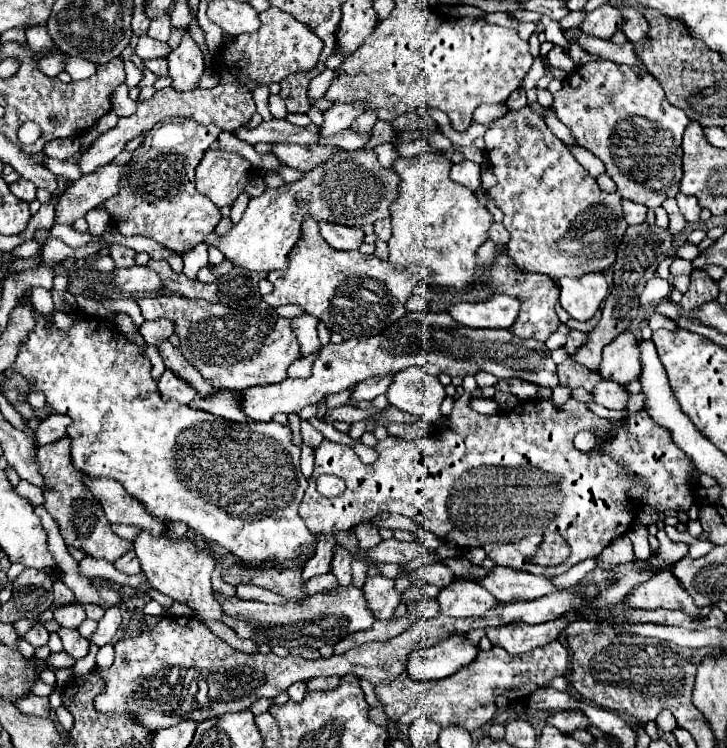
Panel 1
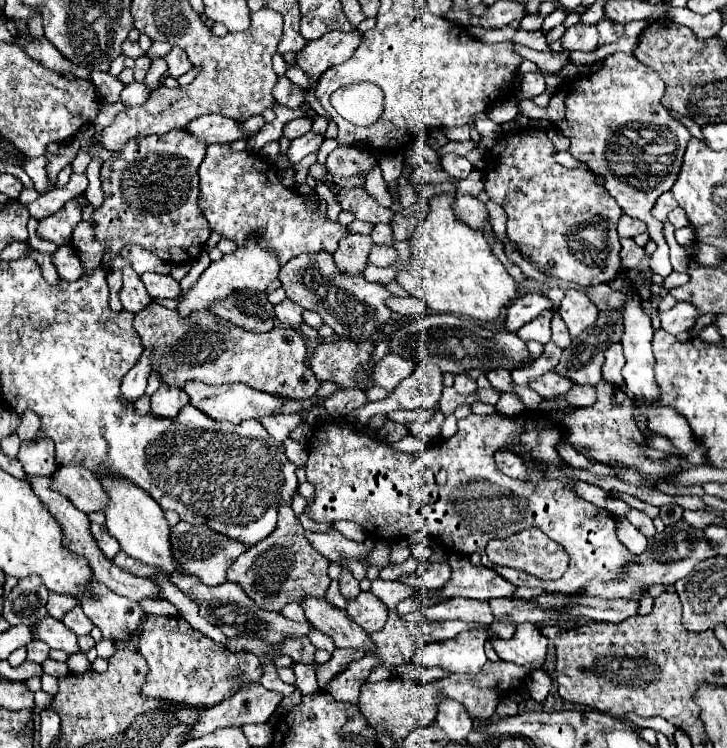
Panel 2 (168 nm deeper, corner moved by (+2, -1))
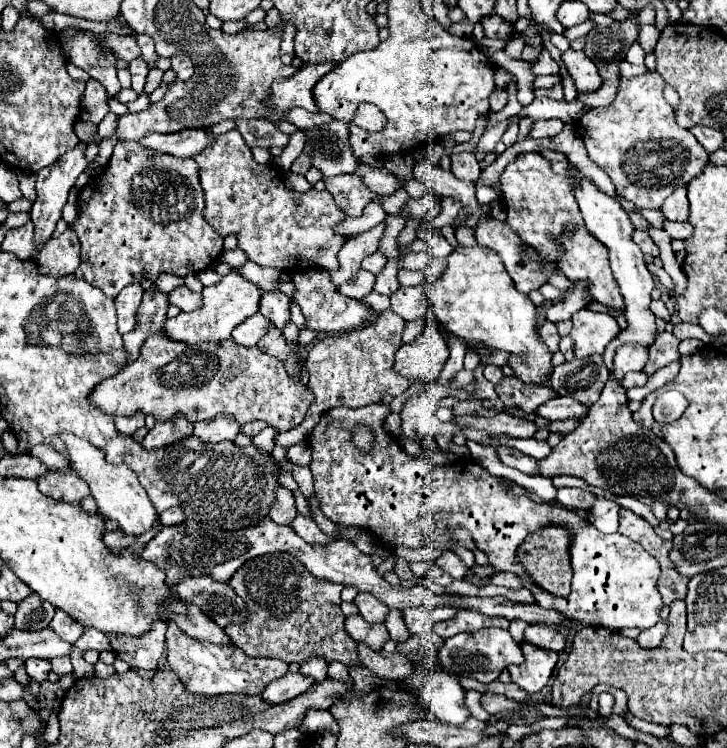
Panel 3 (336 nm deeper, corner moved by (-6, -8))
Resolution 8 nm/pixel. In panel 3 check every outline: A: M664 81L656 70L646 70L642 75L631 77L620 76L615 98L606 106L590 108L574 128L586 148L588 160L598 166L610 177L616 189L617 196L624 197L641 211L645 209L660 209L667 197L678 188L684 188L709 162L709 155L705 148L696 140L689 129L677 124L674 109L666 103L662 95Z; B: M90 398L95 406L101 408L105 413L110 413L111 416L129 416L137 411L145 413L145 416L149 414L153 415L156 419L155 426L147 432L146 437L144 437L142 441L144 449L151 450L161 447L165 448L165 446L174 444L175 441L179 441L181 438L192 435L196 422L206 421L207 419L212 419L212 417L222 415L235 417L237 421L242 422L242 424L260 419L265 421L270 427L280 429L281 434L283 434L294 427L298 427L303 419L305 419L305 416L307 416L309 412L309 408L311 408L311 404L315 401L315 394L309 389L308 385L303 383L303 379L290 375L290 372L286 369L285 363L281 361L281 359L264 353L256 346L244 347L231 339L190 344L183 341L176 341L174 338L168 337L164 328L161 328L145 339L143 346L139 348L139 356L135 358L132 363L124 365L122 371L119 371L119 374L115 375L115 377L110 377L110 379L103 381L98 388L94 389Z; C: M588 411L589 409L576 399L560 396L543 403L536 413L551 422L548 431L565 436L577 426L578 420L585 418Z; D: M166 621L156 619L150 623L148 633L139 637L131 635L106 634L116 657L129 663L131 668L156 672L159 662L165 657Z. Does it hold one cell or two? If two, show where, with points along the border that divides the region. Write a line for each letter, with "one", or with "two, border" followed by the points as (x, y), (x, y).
A: one
B: two, border (156, 421), (163, 420), (175, 412), (180, 412), (193, 424)
C: two, border (578, 419), (559, 419), (551, 422)
D: one

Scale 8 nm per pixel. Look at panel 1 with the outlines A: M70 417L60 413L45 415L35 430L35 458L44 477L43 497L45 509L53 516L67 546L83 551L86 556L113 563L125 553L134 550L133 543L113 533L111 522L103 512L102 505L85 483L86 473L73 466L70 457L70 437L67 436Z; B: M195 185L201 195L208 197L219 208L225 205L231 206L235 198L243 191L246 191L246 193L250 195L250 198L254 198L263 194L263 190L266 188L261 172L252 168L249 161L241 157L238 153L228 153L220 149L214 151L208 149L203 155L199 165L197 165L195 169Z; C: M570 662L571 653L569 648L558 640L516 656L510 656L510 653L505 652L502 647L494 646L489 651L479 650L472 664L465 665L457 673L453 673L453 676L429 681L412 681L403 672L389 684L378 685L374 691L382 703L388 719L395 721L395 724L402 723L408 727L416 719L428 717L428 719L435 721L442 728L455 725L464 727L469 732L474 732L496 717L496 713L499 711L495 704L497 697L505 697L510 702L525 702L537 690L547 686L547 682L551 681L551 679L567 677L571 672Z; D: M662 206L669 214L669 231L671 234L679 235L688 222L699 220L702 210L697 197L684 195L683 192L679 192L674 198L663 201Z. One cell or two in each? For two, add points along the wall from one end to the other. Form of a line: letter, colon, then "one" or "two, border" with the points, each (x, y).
A: two, border (66, 436), (46, 444), (36, 444)
B: one
C: one
D: two, border (673, 198), (676, 200), (679, 212), (687, 222)

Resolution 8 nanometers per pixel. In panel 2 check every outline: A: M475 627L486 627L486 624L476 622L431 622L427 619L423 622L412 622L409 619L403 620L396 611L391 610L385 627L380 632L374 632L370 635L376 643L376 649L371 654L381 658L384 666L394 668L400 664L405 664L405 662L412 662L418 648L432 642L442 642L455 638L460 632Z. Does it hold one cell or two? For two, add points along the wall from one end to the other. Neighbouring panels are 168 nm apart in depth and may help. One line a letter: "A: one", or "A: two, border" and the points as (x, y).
A: one

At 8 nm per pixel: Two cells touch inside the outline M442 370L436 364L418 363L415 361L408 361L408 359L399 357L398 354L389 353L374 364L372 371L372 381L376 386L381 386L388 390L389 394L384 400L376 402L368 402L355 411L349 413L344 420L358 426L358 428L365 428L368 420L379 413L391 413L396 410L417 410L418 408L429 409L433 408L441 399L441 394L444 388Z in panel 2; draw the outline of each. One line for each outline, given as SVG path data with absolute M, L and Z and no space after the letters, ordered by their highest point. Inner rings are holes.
M389 353L374 364L372 371L372 381L376 386L381 386L389 393L395 389L399 382L410 376L416 367L415 361L399 357L398 354Z
M418 363L413 373L399 382L384 400L369 401L349 413L344 420L358 428L365 428L375 414L418 408L432 409L441 399L443 374L436 364Z

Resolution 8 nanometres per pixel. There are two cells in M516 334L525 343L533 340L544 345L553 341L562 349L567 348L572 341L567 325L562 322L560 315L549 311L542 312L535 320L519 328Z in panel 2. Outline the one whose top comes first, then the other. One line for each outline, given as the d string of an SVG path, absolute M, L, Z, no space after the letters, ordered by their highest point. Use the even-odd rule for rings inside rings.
M549 311L542 312L535 320L519 328L519 331L516 332L517 337L525 343L533 340L539 344L547 344L552 337L551 322L552 313Z
M552 313L551 330L551 341L555 342L559 348L565 349L571 344L572 339L567 329L567 325L562 322L558 313Z

